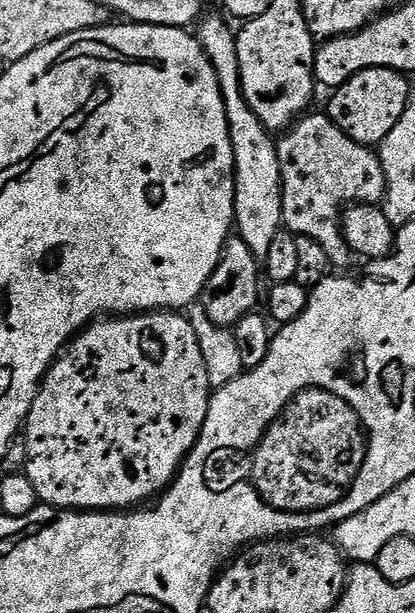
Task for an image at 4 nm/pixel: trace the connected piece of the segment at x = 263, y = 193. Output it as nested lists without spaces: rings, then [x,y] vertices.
[[[209,17],[197,26],[196,36],[216,71],[216,79],[224,95],[224,111],[228,115],[228,131],[234,156],[234,229],[237,236],[242,237],[248,247],[252,247],[252,255],[265,259],[272,247],[272,239],[276,239],[276,235],[284,229],[282,176],[276,137],[264,127],[264,123],[260,123],[260,119],[256,119],[256,111],[252,111],[252,107],[248,107],[244,99],[240,83],[240,55],[236,55],[238,39],[235,30],[230,30],[220,18]]]

